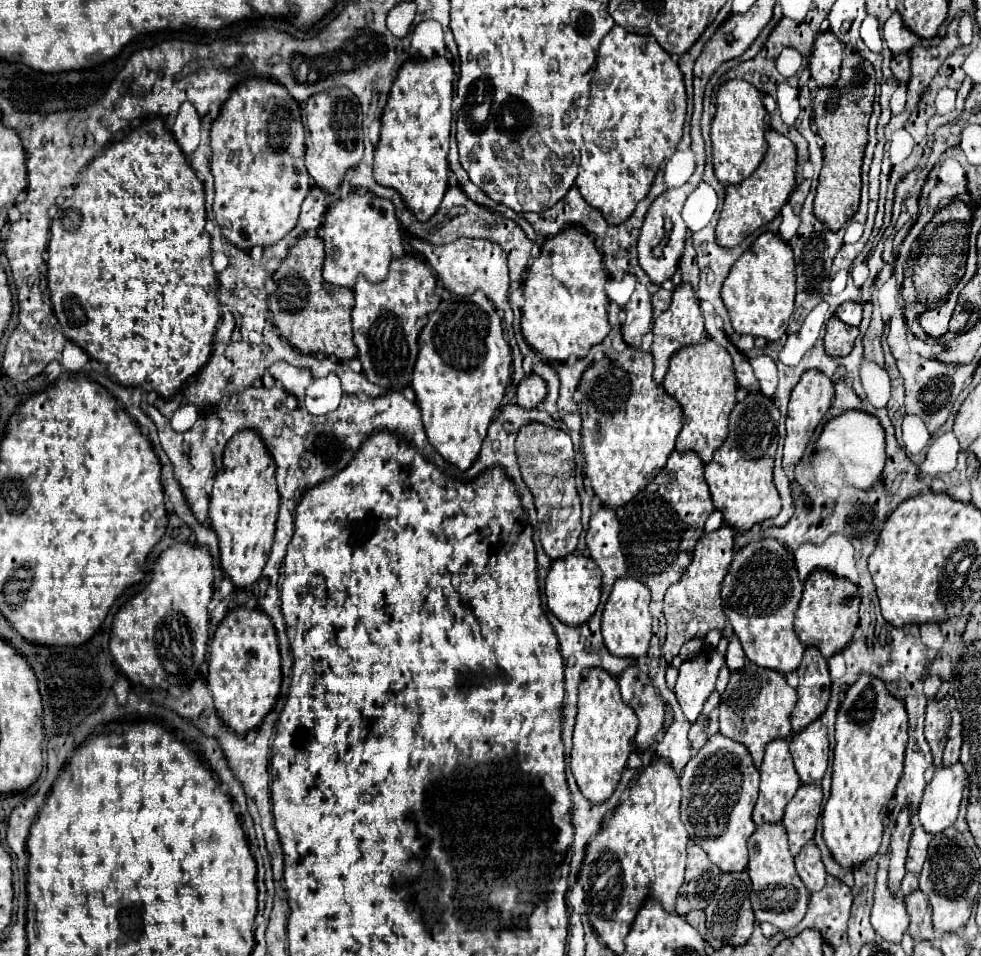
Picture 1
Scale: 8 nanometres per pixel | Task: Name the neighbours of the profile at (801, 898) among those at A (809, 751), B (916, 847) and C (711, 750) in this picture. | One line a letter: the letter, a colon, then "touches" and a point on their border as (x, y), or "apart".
A: apart
B: apart
C: touches (747, 847)

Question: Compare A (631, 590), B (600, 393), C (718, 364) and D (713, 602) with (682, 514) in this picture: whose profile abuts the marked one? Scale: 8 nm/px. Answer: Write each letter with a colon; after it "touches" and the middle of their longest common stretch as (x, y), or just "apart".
A: touches (642, 585)
B: touches (652, 480)
C: touches (692, 453)
D: touches (686, 568)

